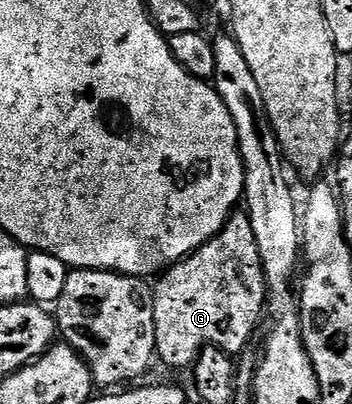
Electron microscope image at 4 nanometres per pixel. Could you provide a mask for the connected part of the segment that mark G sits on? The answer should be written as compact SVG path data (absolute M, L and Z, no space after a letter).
M247 210L233 211L224 228L209 243L168 268L158 282L152 296L159 362L168 367L191 368L200 350L209 345L233 357L244 353L239 351L247 349L270 299L258 241L254 241Z

